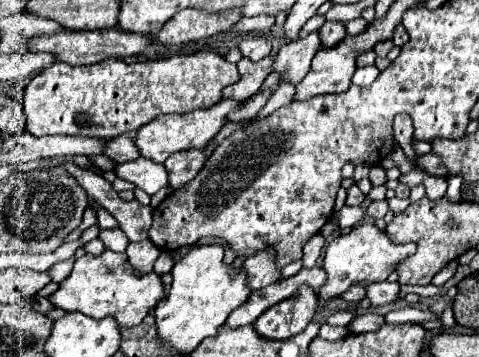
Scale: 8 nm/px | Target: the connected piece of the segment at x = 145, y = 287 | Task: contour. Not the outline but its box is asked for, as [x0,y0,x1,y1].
[50,250,164,328]

